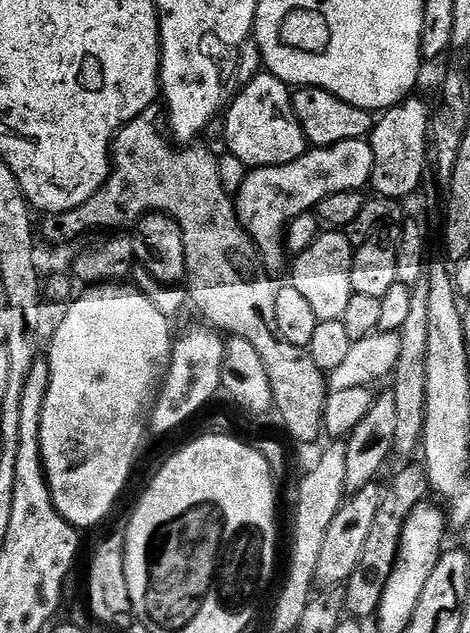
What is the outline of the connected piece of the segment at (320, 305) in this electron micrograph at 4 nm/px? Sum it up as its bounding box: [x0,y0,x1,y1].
[290,230,353,321]

